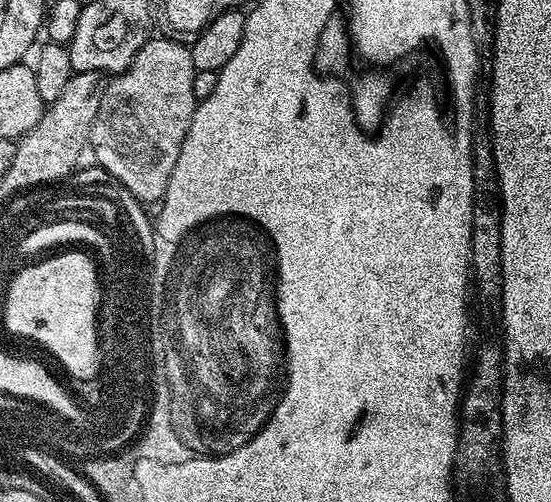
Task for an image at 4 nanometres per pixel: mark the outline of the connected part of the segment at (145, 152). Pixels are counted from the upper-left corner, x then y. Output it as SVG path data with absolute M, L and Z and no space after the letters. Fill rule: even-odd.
M153 37L142 45L142 49L138 49L138 53L134 57L134 61L128 68L111 80L112 84L103 88L100 97L100 108L98 109L98 117L94 117L94 125L92 126L92 138L90 140L90 155L94 158L95 166L101 167L104 171L112 174L113 180L119 186L124 187L131 198L137 199L142 204L153 205L159 204L164 198L166 189L170 185L170 173L174 173L174 165L178 165L178 153L182 153L182 141L186 141L186 133L190 129L190 121L196 112L198 102L198 94L196 95L196 79L198 72L194 69L194 61L192 60L191 50L187 46L184 47L175 38L159 39Z

